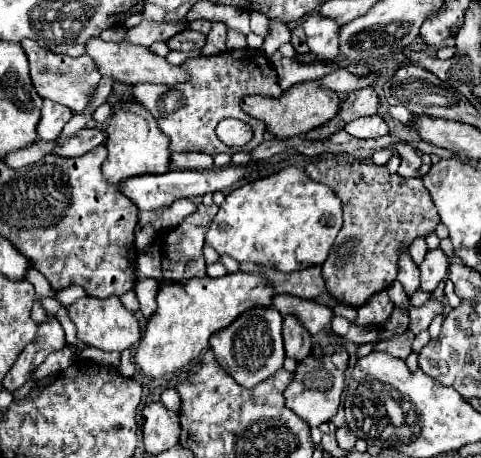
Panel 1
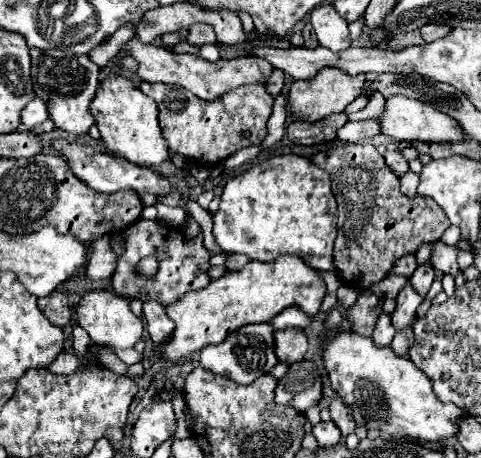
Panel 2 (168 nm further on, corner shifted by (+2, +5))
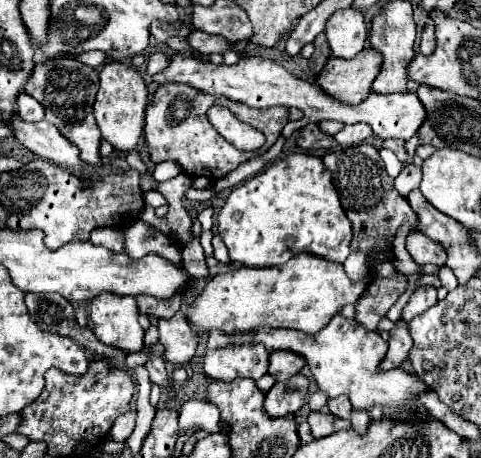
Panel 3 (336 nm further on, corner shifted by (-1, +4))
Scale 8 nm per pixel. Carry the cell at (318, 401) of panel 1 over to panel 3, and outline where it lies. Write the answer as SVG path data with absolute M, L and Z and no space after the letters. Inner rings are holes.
M295 374L287 382L277 382L265 396L265 410L271 418L283 418L295 414L311 396L309 378L305 374Z

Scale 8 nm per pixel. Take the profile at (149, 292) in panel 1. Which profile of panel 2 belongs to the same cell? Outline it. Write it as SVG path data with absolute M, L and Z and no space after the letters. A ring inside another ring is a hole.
M146 301L144 319L146 319L146 329L150 333L154 347L164 345L164 341L168 341L168 337L172 335L172 329L174 329L172 321L166 317L166 309L162 305L158 305L156 301Z

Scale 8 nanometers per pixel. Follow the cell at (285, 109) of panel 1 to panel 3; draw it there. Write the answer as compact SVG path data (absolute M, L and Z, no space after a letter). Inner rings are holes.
M371 48L351 60L329 58L321 74L317 74L315 84L341 104L355 106L371 92L371 82L379 72L379 62L379 54Z

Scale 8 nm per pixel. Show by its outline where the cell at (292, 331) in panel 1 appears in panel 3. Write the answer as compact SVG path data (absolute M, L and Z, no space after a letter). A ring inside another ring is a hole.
M275 350L269 356L269 374L277 382L285 382L293 374L297 374L305 366L305 358L291 352L291 350Z

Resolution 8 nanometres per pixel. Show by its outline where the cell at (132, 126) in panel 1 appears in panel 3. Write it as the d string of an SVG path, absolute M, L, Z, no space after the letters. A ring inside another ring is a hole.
M107 62L99 72L99 92L93 104L93 114L103 134L103 140L107 140L119 152L135 150L143 136L145 108L147 108L147 86L141 74L123 62Z

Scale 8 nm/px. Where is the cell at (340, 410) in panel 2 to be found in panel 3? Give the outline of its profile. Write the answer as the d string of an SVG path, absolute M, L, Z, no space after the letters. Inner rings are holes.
M329 398L327 400L327 408L331 410L333 416L345 418L345 420L349 420L351 412L353 412L353 406L351 406L349 398Z

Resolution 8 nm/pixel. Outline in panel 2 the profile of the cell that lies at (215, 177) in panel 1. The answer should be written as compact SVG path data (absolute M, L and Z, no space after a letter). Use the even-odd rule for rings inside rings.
M52 139L52 149L62 155L66 161L68 161L68 167L76 173L76 177L80 181L84 181L86 185L90 185L92 189L96 191L102 191L102 193L116 193L120 189L134 189L138 195L144 195L144 193L154 193L156 197L160 195L166 195L170 193L170 183L160 177L158 173L154 173L152 169L148 167L138 167L138 165L132 165L130 161L124 161L124 159L118 159L118 157L112 157L112 155L104 155L104 153L96 153L92 147L88 145L78 145L78 143L70 143L66 139Z

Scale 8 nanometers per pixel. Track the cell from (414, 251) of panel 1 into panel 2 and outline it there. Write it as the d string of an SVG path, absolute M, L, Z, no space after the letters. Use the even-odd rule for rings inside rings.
M408 255L408 257L402 257L400 261L396 261L396 265L392 267L392 273L410 277L414 273L414 269L416 269L416 257L414 255Z

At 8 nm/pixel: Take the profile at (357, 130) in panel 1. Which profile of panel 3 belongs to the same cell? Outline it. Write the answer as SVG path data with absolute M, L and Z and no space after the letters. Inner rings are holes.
M351 124L351 126L345 126L341 132L337 132L333 138L341 146L351 146L351 144L363 144L371 136L373 136L371 126L367 126L367 124Z

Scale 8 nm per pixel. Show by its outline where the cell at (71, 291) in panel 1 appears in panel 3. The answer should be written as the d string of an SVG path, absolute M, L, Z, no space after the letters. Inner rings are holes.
M97 228L91 232L91 244L103 246L111 252L121 252L123 250L123 230L119 228Z

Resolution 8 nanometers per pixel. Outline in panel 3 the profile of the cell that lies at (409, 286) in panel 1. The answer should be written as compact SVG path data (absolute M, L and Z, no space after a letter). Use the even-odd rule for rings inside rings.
M399 318L395 322L395 326L389 334L391 334L389 336L389 350L383 358L383 368L385 370L391 368L391 366L399 366L407 358L407 354L413 346L413 338L409 334L409 322L405 322L403 318Z

